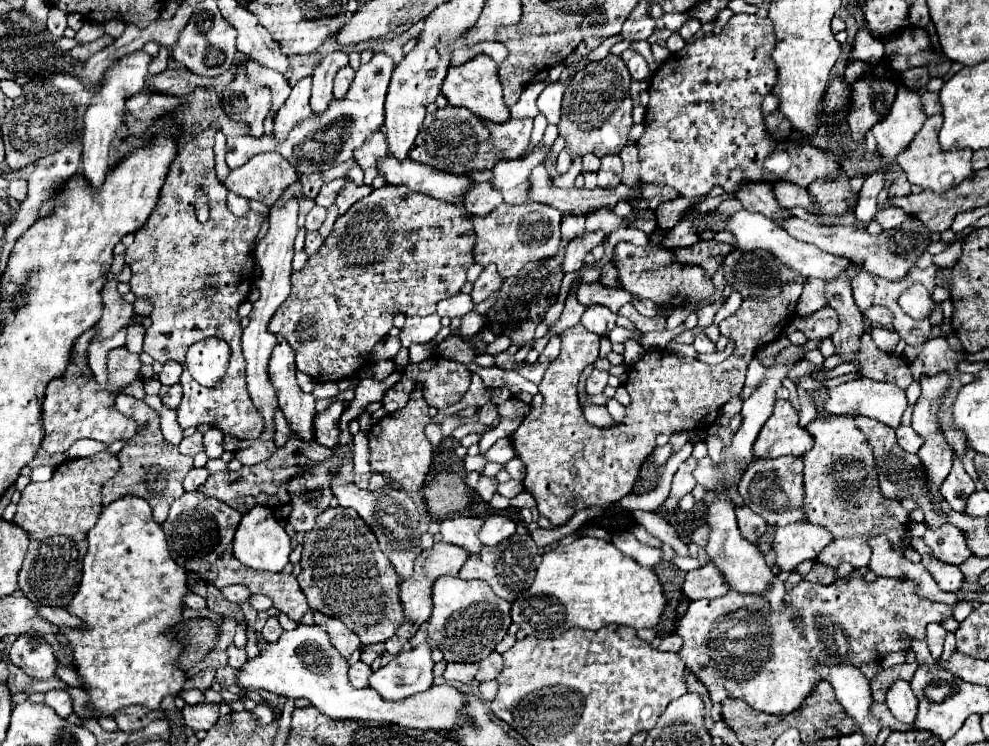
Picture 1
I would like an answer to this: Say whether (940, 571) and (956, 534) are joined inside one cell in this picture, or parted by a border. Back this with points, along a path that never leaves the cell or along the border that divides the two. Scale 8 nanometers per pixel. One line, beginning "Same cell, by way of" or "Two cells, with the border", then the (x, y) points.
Two cells, with the border (923, 537), (927, 548), (931, 549), (937, 560), (960, 566)

